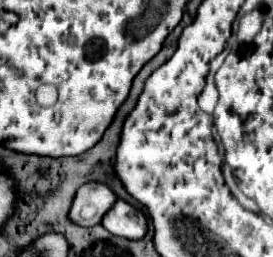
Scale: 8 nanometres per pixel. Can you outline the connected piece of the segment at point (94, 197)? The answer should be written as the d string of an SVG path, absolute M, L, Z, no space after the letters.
M88 182L74 196L70 206L70 220L78 226L96 226L114 202L116 194L106 184Z

